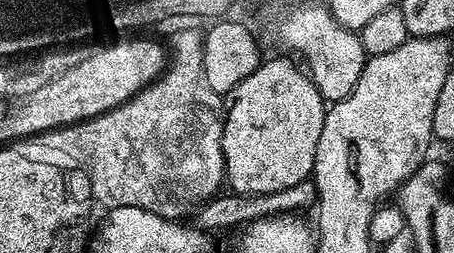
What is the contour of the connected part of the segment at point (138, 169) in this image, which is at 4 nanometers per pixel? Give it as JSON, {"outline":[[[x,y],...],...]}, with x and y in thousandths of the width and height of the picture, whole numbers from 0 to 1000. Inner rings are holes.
{"outline":[[[443,115],[396,123],[368,146],[368,269],[346,316],[330,328],[322,352],[275,399],[262,423],[244,439],[222,447],[214,462],[203,462],[198,478],[172,478],[167,494],[145,494],[130,510],[112,510],[106,526],[79,526],[73,542],[53,545],[44,561],[42,597],[68,644],[112,644],[121,660],[145,676],[174,668],[196,704],[205,743],[205,791],[216,814],[231,810],[233,830],[249,822],[297,818],[315,834],[337,838],[346,854],[363,858],[372,874],[396,877],[401,866],[423,862],[434,830],[449,818],[467,779],[480,775],[491,747],[496,696],[496,632],[491,628],[491,399],[480,372],[460,356],[447,296],[447,170],[452,150]]]}

